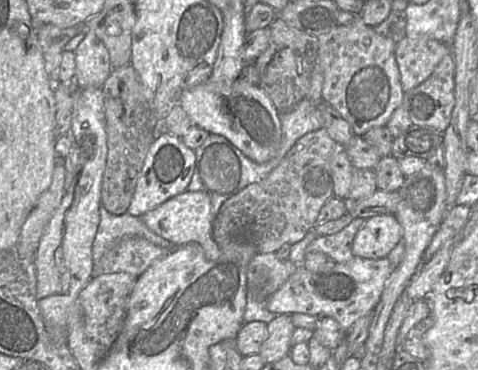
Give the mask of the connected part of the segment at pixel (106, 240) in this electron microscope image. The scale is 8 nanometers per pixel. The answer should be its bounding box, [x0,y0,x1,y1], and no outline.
[92,204,173,266]

